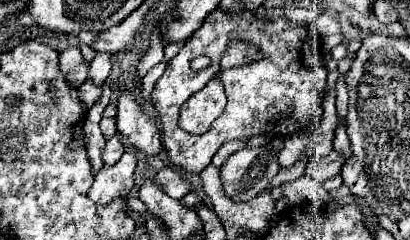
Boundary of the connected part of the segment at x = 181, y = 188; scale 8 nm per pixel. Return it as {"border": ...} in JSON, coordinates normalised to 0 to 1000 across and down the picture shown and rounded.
{"border":[[[398,696],[378,721],[378,763],[398,779],[398,796],[422,821],[422,829],[441,829],[446,813],[456,813],[466,796],[466,763],[461,746],[451,746],[446,721],[437,721],[422,696]]]}

